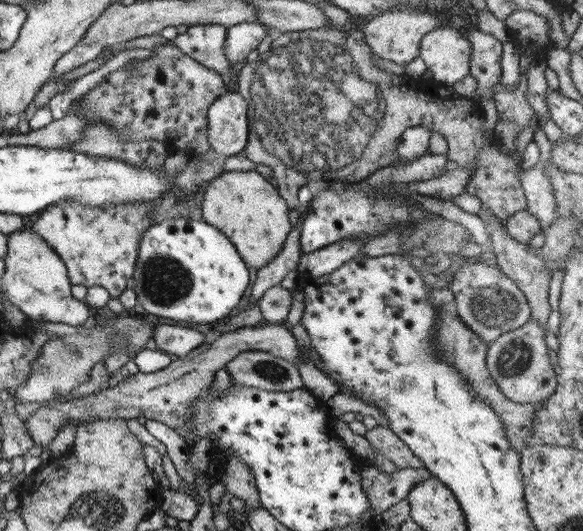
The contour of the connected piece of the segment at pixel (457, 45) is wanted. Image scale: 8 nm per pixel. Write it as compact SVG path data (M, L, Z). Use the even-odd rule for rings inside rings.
M438 27L419 44L421 59L433 73L432 82L451 87L470 74L471 43L459 30Z

